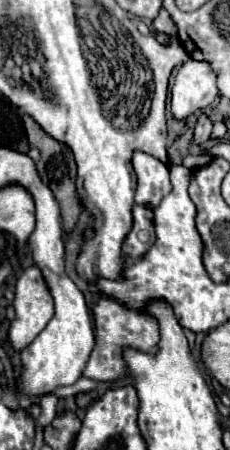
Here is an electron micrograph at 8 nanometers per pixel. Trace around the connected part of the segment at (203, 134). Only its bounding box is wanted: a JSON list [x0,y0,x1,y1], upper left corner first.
[192,116,212,146]

